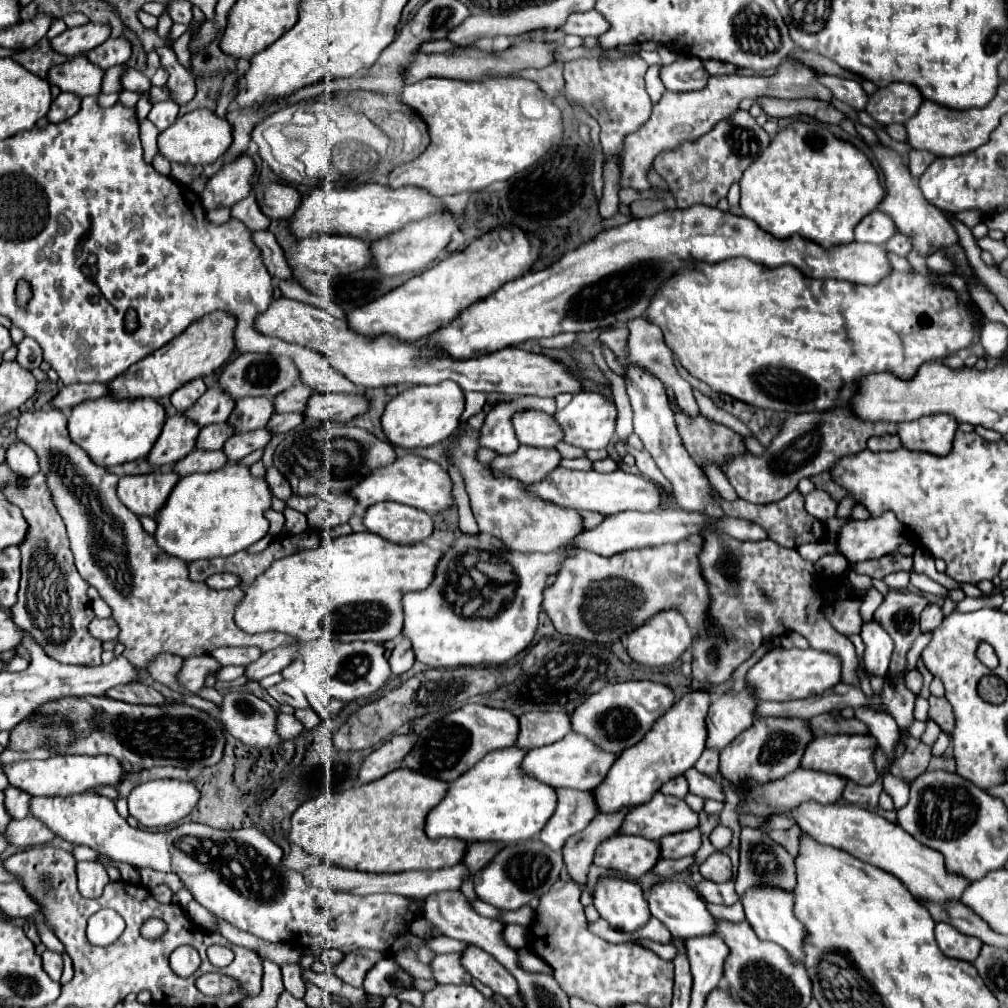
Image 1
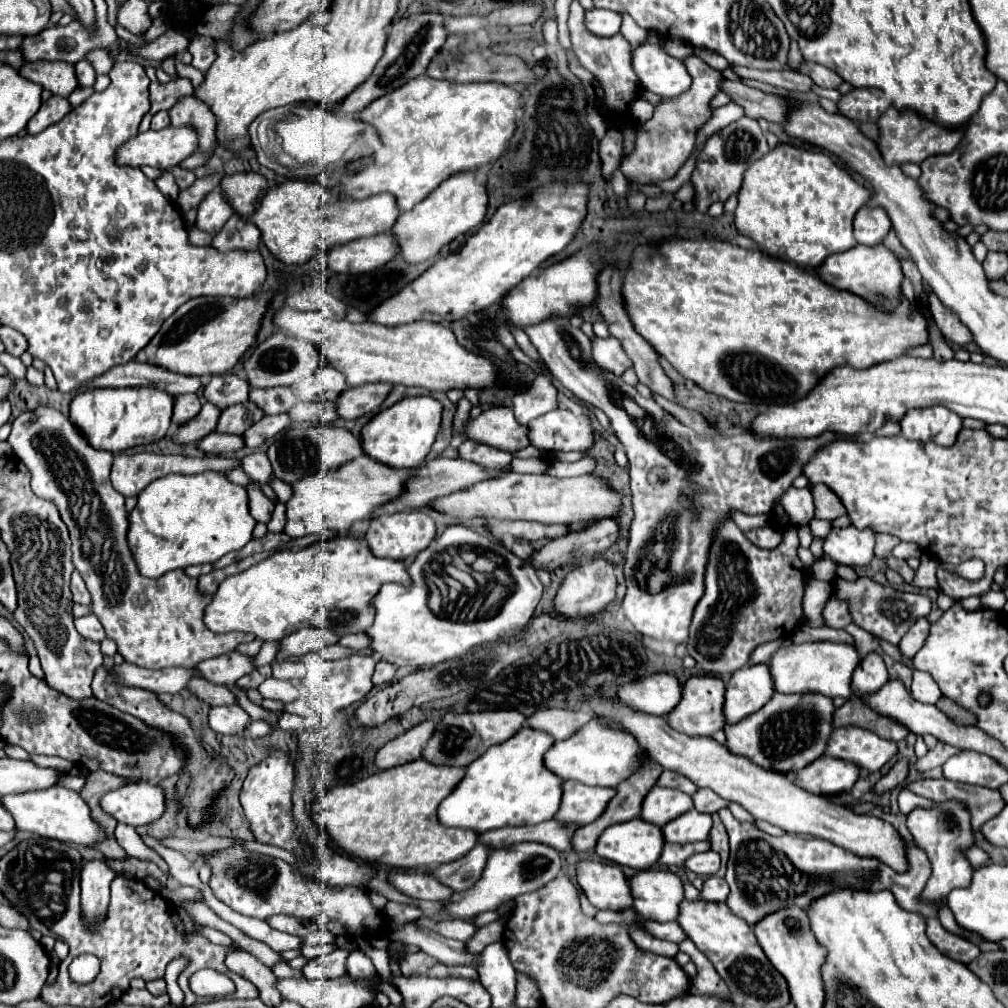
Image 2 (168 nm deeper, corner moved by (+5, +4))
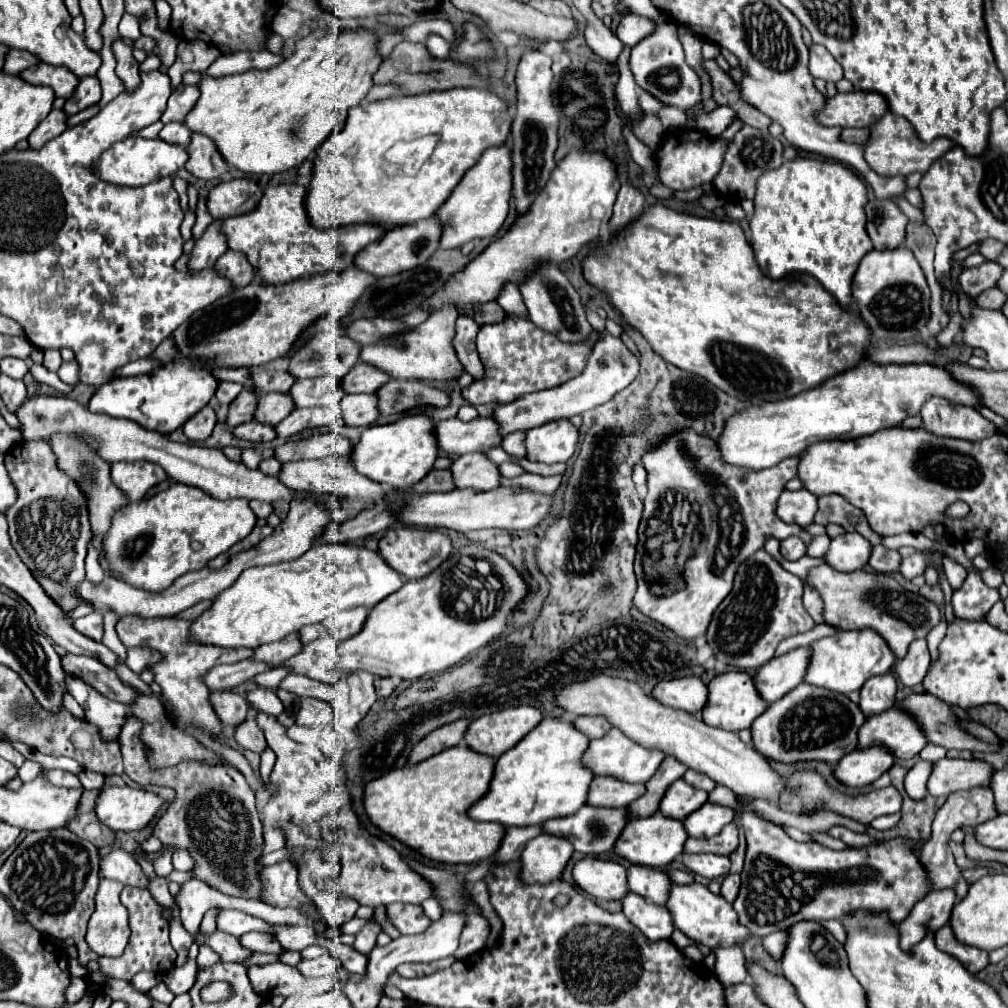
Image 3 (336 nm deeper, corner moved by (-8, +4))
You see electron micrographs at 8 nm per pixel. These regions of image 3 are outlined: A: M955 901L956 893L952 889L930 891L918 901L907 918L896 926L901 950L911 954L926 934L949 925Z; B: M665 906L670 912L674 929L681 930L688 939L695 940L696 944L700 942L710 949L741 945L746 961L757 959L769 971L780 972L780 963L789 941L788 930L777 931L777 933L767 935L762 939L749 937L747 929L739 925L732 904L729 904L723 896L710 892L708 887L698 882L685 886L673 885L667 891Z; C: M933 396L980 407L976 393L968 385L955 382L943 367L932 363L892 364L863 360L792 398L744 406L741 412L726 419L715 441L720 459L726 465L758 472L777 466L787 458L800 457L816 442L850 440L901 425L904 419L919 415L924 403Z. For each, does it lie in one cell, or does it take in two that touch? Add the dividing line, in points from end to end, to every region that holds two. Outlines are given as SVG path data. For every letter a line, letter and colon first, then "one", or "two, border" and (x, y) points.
A: one
B: two, border (760, 939), (758, 943), (760, 947), (779, 964)
C: one

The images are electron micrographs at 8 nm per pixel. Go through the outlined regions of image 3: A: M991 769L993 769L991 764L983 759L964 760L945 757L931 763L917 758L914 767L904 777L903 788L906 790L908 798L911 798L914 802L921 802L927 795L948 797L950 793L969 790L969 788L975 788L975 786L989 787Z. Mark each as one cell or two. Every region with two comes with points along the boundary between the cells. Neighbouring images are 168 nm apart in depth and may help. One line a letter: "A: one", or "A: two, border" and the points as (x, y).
A: two, border (931, 763), (930, 773), (926, 778), (927, 794)

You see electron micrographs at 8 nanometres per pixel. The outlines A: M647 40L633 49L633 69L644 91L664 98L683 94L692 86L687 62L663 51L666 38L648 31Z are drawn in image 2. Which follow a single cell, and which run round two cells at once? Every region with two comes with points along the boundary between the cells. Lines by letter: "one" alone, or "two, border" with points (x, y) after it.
A: one

